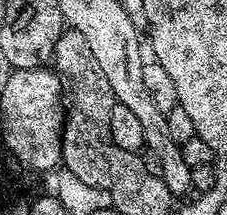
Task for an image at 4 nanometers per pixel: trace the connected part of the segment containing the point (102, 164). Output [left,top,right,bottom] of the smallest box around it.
[61,69,135,188]

